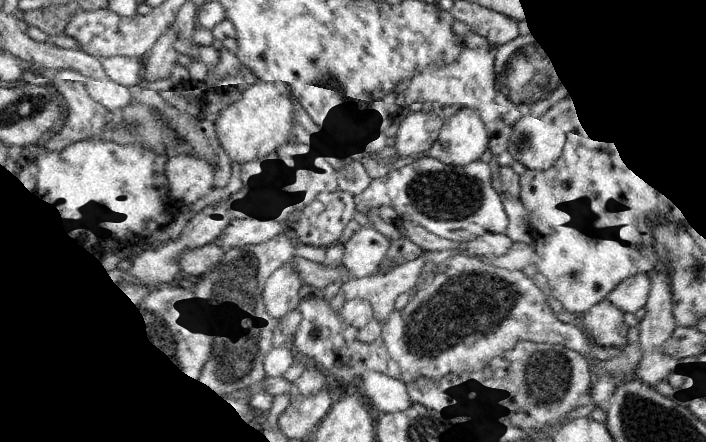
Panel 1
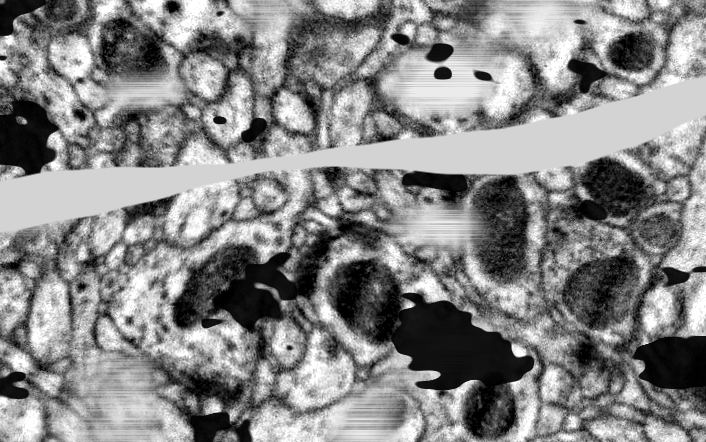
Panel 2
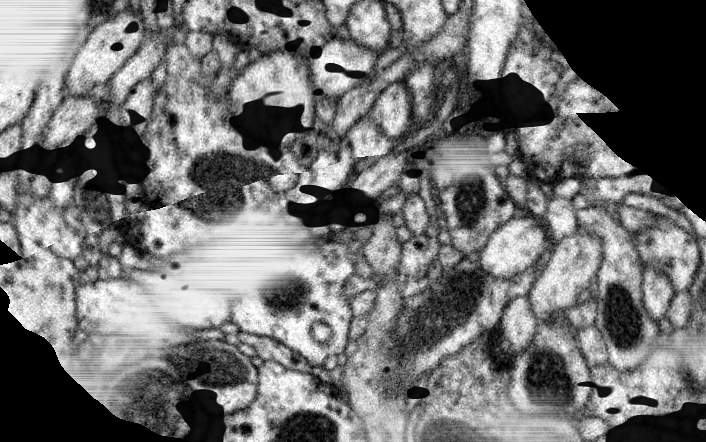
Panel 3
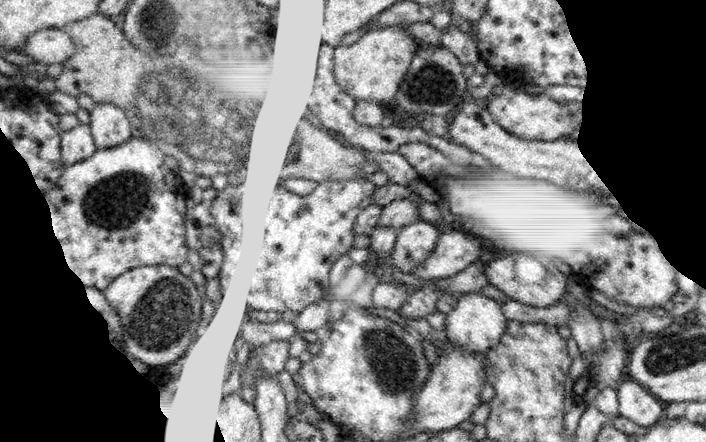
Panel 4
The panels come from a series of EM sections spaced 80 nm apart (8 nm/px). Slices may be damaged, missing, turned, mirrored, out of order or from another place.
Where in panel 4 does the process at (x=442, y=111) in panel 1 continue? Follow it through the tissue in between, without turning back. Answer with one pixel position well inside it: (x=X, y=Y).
(x=233, y=429)

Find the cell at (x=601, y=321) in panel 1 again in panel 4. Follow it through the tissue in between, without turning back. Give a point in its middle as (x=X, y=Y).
(x=109, y=128)

